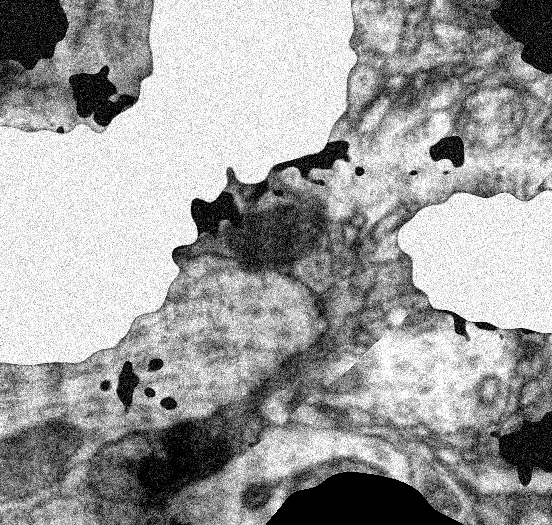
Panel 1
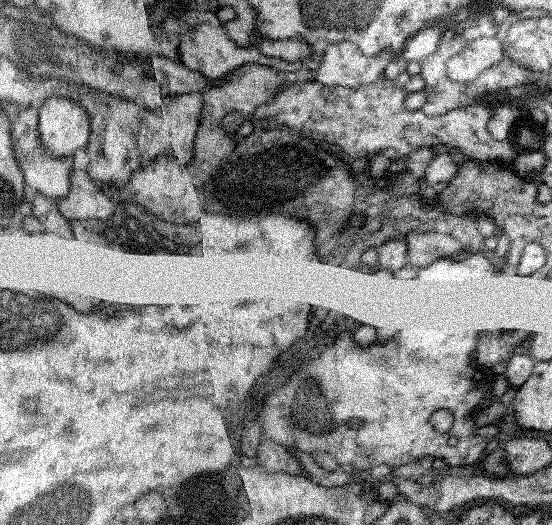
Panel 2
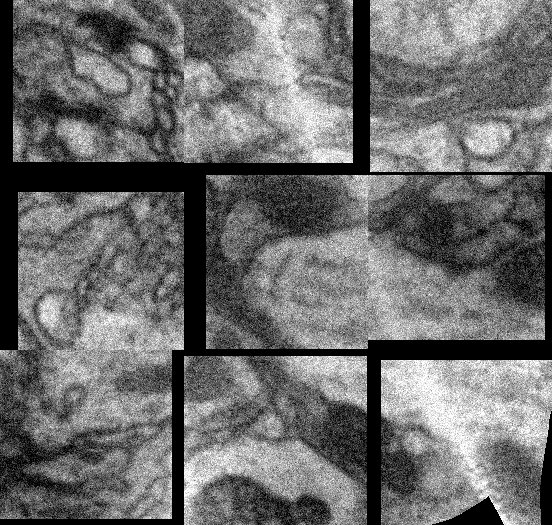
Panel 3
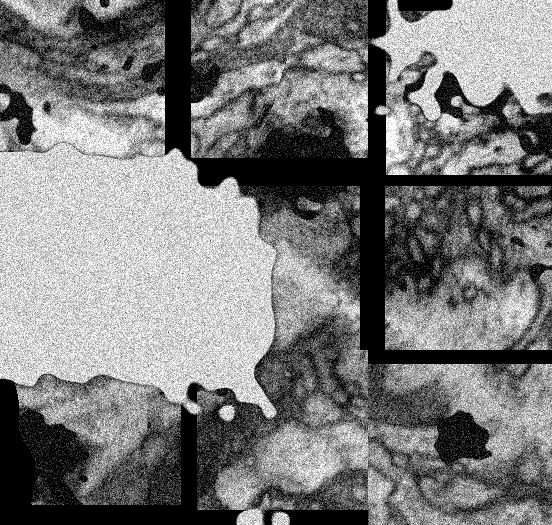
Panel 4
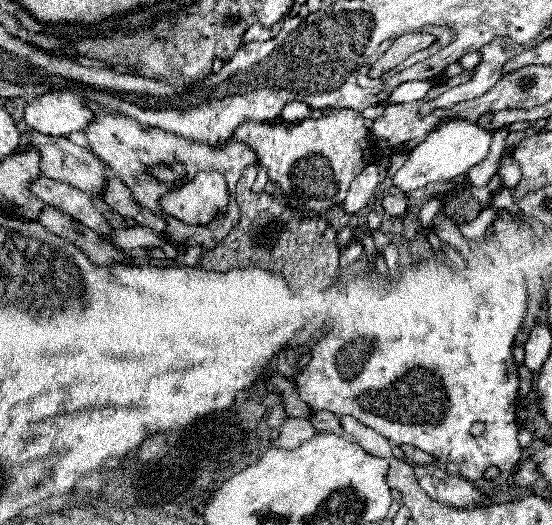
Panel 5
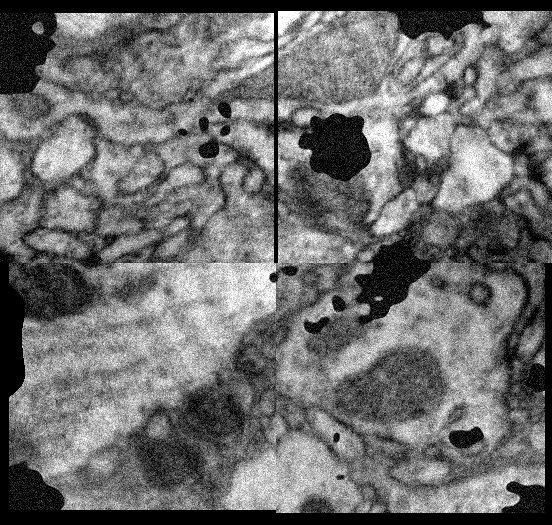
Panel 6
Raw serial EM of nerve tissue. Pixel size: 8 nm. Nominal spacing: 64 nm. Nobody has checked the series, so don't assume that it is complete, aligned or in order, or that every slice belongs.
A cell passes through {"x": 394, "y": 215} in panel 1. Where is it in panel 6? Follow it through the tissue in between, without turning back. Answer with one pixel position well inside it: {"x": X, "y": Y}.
{"x": 440, "y": 231}

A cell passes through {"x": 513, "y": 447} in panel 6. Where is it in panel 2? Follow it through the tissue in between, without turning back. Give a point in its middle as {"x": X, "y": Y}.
{"x": 495, "y": 463}

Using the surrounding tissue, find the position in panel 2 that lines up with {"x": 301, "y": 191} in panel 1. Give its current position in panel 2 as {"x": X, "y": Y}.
{"x": 306, "y": 126}

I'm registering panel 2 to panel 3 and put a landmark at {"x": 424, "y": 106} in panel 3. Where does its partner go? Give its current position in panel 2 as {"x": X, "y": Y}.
{"x": 130, "y": 83}

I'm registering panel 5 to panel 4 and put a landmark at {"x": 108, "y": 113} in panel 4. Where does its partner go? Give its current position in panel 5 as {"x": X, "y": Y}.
{"x": 153, "y": 124}

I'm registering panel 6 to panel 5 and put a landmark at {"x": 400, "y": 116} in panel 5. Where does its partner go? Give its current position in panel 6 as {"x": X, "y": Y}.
{"x": 430, "y": 130}

